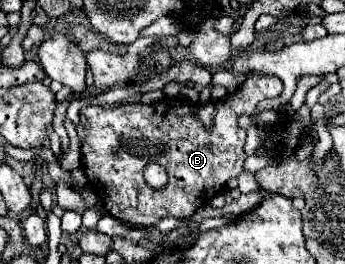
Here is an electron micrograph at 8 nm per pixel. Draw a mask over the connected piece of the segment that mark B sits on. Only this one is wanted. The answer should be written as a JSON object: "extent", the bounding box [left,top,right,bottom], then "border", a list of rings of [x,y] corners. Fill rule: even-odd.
{"extent":[81,78,283,228],"border":[[[245,78],[245,82],[233,94],[227,94],[221,100],[213,100],[215,116],[213,116],[211,132],[203,128],[197,114],[197,104],[191,104],[185,98],[165,96],[155,104],[121,104],[115,108],[87,106],[83,108],[83,116],[87,122],[85,122],[85,138],[81,140],[81,158],[83,158],[83,170],[89,180],[89,186],[97,194],[103,208],[117,220],[127,222],[129,226],[149,228],[157,220],[167,216],[187,218],[197,208],[205,206],[205,202],[221,194],[229,178],[237,178],[241,172],[245,172],[243,162],[247,160],[247,154],[243,146],[245,146],[247,130],[243,130],[237,124],[237,118],[243,114],[251,116],[257,110],[257,104],[261,100],[275,98],[281,94],[281,90],[283,90],[283,82],[279,82],[279,78]],[[151,162],[161,164],[169,174],[169,184],[161,190],[149,188],[143,180],[143,168]]]}

